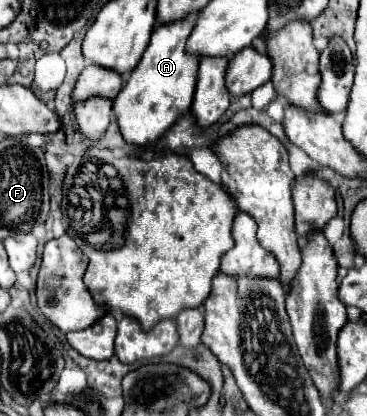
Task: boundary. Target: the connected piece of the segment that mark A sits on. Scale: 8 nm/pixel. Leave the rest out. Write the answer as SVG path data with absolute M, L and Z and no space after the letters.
M188 16L184 20L174 20L154 28L152 40L138 66L128 74L124 88L114 98L114 112L126 142L136 146L156 142L190 108L200 62L198 56L186 52L186 40L194 24L194 16Z

